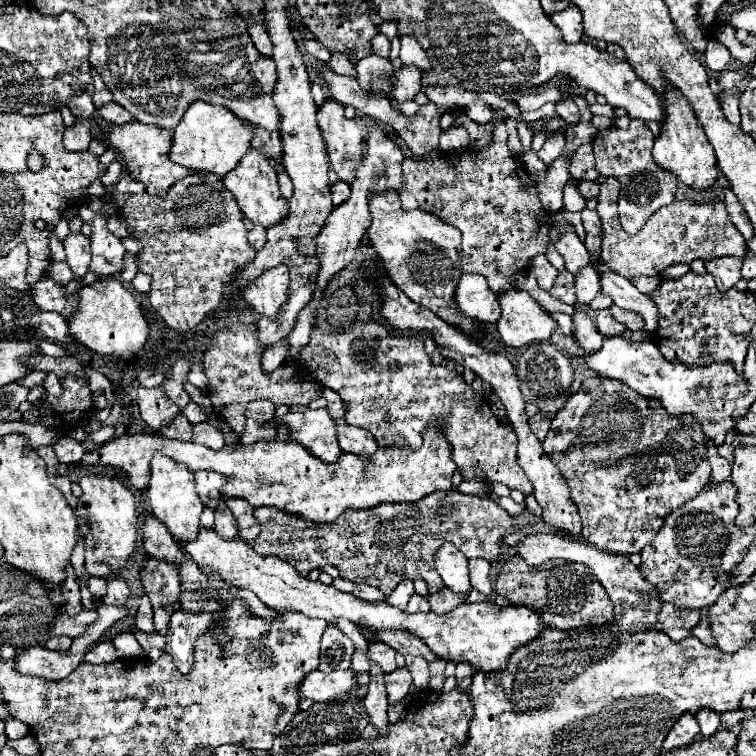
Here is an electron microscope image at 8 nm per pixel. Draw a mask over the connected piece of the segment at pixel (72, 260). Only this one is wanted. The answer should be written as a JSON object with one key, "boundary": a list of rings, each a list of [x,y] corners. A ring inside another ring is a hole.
{"boundary":[[[70,232],[64,238],[64,250],[66,250],[66,262],[76,274],[76,278],[82,278],[88,274],[90,264],[90,238],[82,232]]]}

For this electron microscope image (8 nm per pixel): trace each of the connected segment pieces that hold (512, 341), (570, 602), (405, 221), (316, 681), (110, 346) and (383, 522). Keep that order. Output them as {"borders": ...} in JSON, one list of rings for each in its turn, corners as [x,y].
{"borders":[[[[508,290],[498,294],[502,316],[496,322],[498,334],[506,346],[522,348],[548,340],[556,322],[550,314],[524,290]]],[[[512,556],[504,562],[502,572],[496,578],[496,594],[508,598],[514,606],[526,606],[534,610],[544,624],[550,628],[580,628],[580,626],[600,626],[612,622],[612,604],[606,596],[602,584],[596,576],[576,562],[544,562],[540,566],[530,566],[524,558]]],[[[396,190],[372,194],[370,198],[372,222],[366,230],[370,246],[376,250],[378,260],[392,284],[396,284],[412,302],[432,310],[448,324],[460,328],[466,334],[476,334],[474,320],[466,320],[454,308],[454,288],[458,284],[460,270],[460,232],[454,226],[438,220],[424,210],[402,210]]],[[[312,670],[306,674],[306,678],[298,686],[298,696],[300,698],[310,698],[314,702],[322,700],[332,700],[338,694],[344,694],[356,686],[354,680],[354,670],[334,670],[330,674],[324,674],[320,670]]],[[[98,278],[90,286],[82,286],[76,292],[78,310],[68,316],[68,336],[98,354],[130,354],[138,352],[148,340],[148,322],[140,312],[140,304],[132,292],[116,278]]],[[[458,490],[432,492],[430,496],[418,500],[418,504],[382,504],[382,508],[374,508],[374,512],[346,512],[346,516],[342,516],[342,520],[336,520],[334,524],[318,524],[296,514],[282,512],[278,508],[256,508],[254,516],[262,528],[258,538],[254,540],[254,550],[258,554],[280,556],[282,560],[290,562],[302,576],[308,576],[308,572],[314,568],[332,564],[340,570],[340,578],[352,580],[356,584],[376,586],[384,592],[384,596],[388,596],[402,578],[410,578],[410,580],[422,578],[426,580],[428,586],[442,588],[444,582],[436,574],[434,560],[432,560],[436,548],[442,542],[456,544],[466,558],[494,560],[500,554],[504,532],[510,530],[514,522],[514,516],[510,516],[504,508],[500,508],[490,498],[462,494]]]]}

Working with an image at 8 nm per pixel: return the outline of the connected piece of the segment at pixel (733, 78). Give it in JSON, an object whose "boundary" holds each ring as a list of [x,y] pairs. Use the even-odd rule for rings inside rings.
{"boundary":[[[736,71],[721,72],[718,77],[718,82],[719,82],[721,91],[723,92],[735,87],[740,78],[741,78],[741,75]]]}

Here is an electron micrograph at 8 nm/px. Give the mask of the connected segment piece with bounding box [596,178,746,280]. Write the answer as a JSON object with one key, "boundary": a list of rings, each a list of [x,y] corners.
{"boundary":[[[606,178],[600,184],[598,206],[596,212],[602,222],[602,260],[606,260],[608,268],[628,280],[636,276],[660,276],[668,266],[674,264],[690,264],[694,258],[702,262],[710,262],[720,256],[738,256],[746,254],[746,240],[738,236],[726,206],[722,200],[716,202],[688,202],[674,200],[668,206],[656,210],[648,224],[634,236],[626,234],[616,216],[616,196],[620,182],[616,178]]]}

